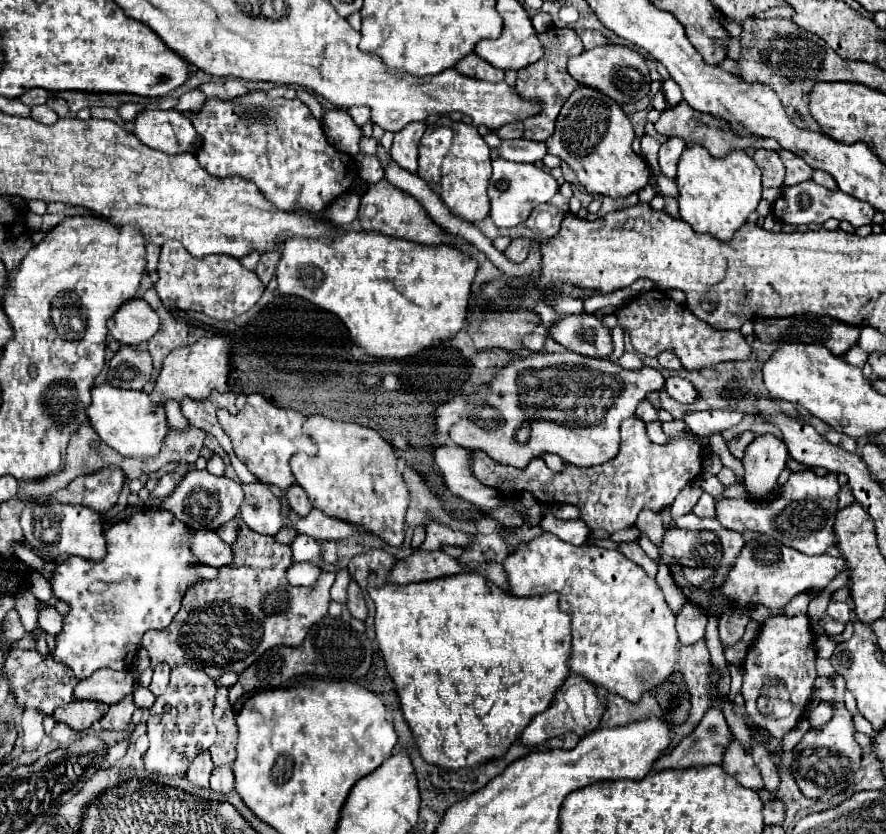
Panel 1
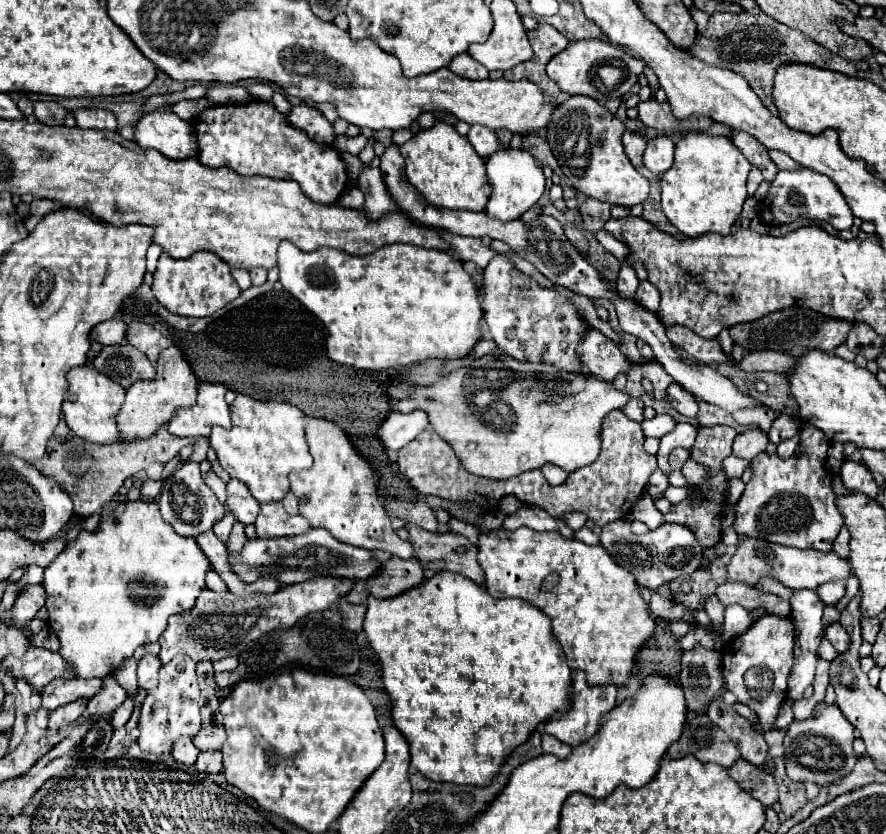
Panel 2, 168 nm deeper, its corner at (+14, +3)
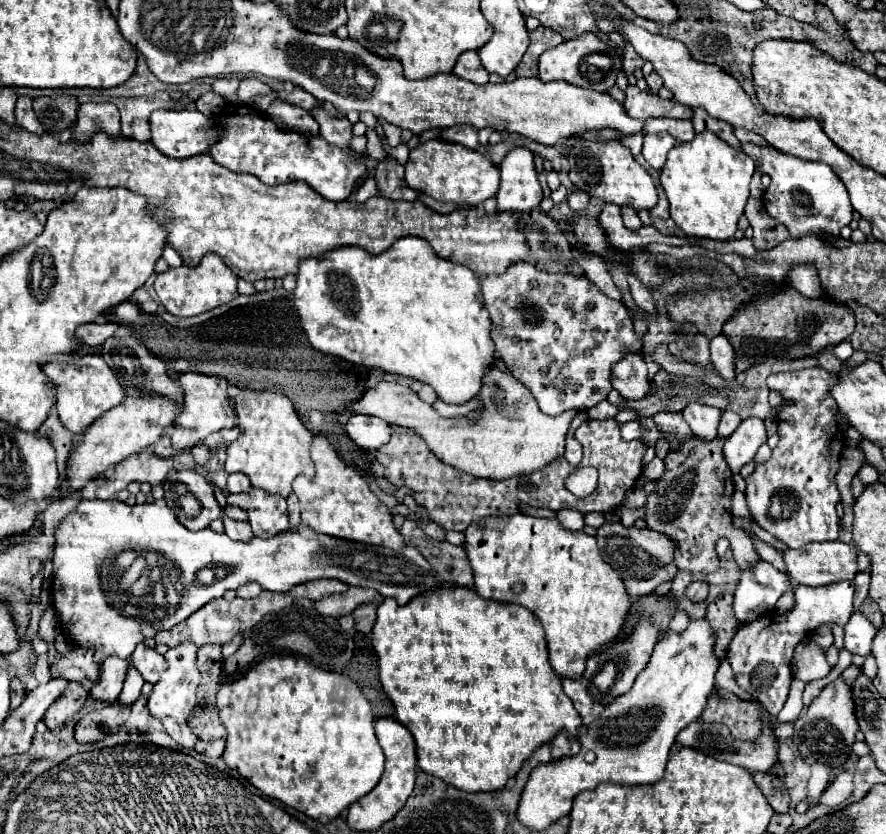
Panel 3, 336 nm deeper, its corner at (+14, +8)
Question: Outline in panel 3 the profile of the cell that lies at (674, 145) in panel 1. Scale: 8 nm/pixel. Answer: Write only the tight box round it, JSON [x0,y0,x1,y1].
[642,132,676,170]

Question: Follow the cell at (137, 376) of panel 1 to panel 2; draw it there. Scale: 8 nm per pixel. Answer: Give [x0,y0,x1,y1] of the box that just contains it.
[94,345,156,389]

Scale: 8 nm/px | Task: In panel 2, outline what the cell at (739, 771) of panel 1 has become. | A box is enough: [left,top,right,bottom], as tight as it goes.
[728,759,778,807]

